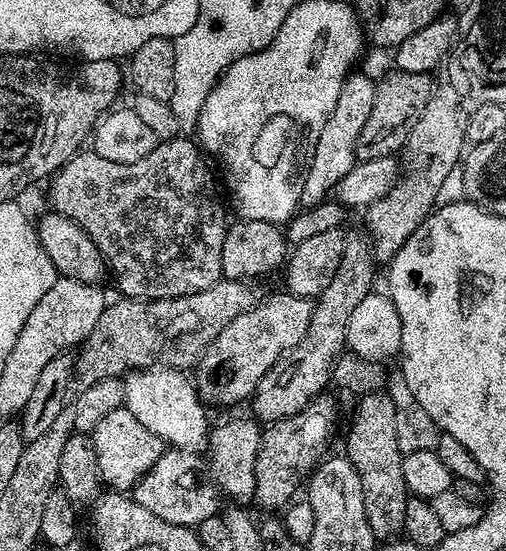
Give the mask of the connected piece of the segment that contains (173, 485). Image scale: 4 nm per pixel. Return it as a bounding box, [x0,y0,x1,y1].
[131,448,217,528]

